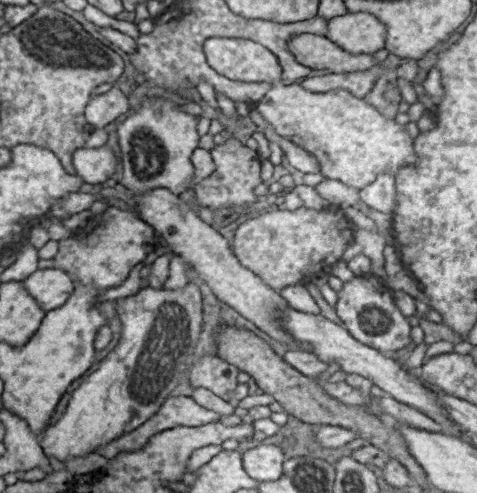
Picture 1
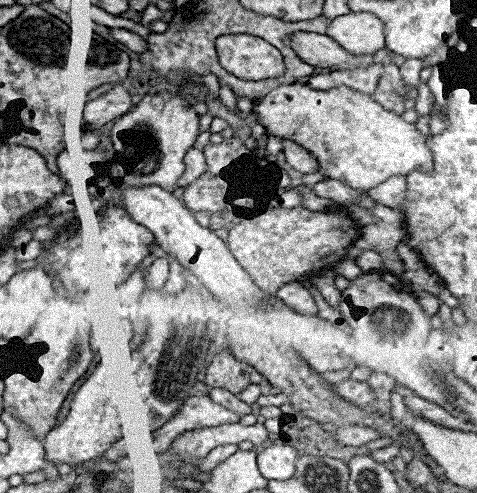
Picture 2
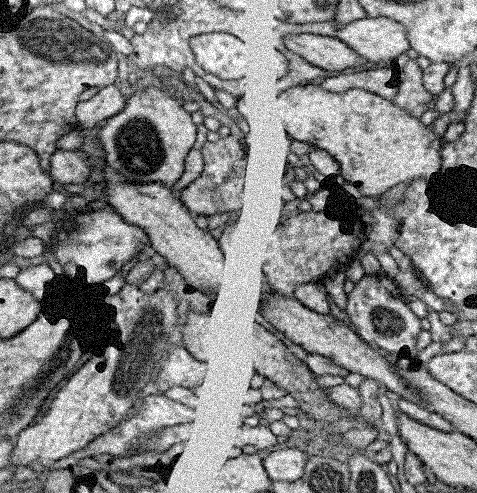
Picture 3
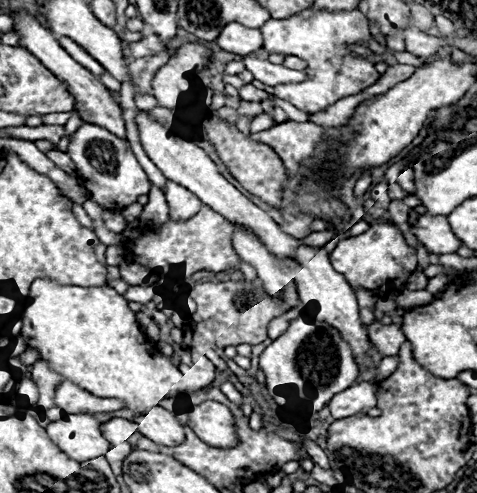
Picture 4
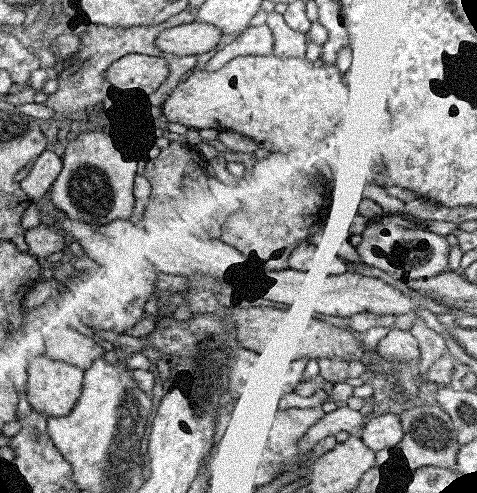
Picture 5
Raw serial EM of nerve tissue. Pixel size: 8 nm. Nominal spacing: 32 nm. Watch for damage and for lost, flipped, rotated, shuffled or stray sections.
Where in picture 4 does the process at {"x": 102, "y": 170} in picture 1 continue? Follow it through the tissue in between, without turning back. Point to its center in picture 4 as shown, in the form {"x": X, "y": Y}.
{"x": 387, "y": 338}

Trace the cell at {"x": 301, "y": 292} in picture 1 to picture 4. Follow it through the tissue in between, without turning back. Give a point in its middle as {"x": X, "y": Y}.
{"x": 182, "y": 204}

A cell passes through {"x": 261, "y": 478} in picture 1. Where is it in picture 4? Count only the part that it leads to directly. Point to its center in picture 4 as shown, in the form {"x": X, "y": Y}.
{"x": 238, "y": 37}

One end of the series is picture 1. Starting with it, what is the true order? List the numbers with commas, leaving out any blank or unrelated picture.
1, 2, 3, 5, 4

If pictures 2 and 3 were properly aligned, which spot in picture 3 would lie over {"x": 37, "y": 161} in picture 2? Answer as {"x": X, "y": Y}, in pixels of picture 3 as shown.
{"x": 31, "y": 158}

